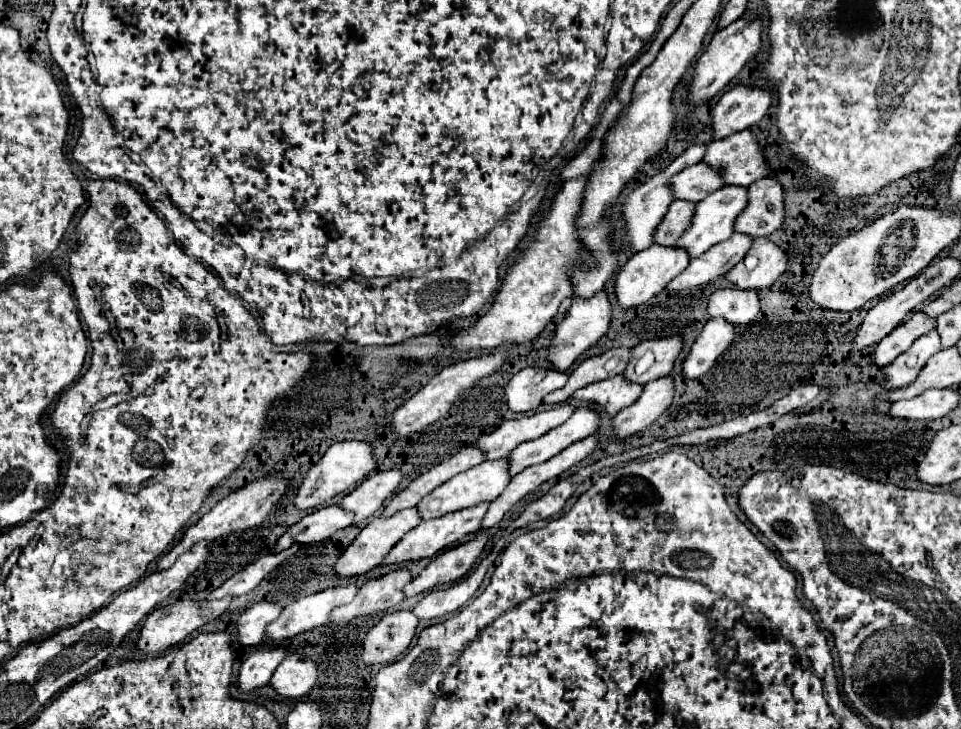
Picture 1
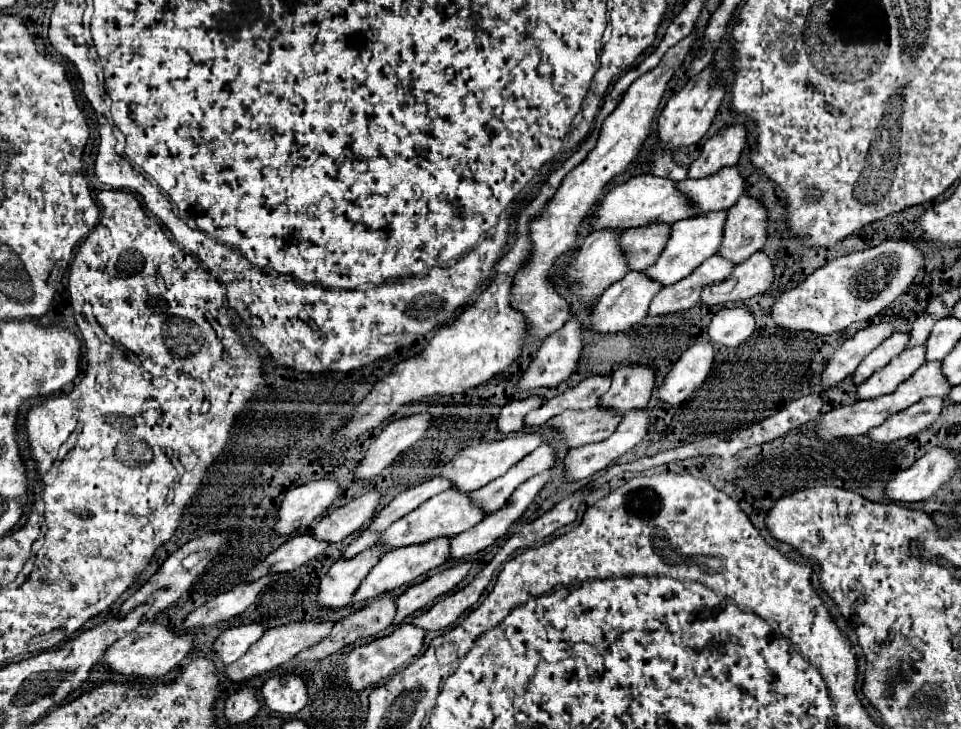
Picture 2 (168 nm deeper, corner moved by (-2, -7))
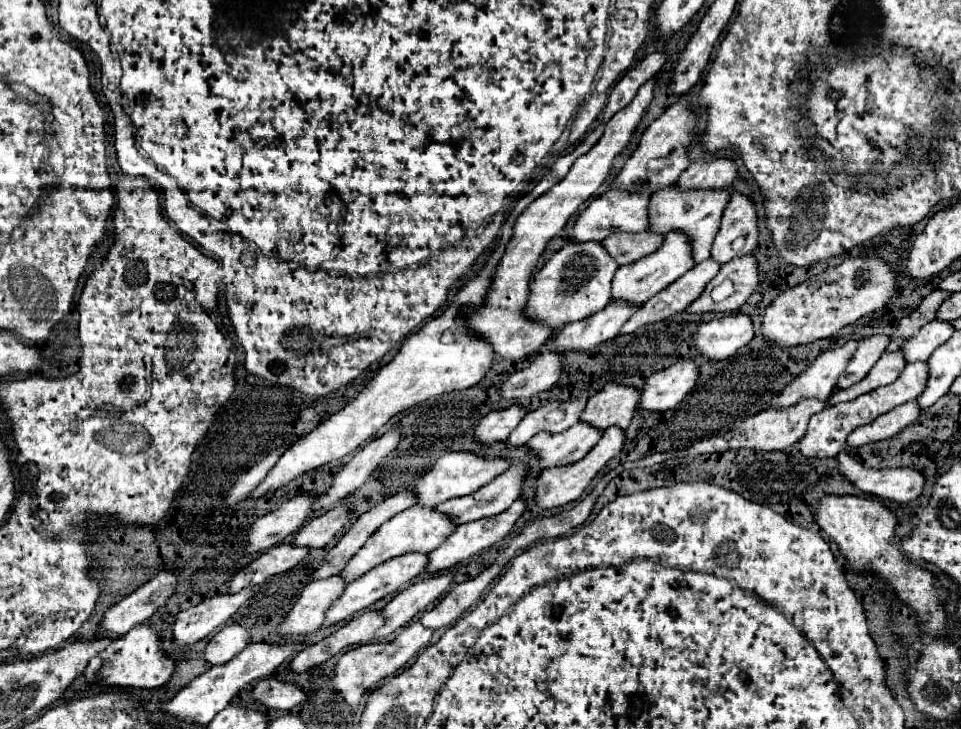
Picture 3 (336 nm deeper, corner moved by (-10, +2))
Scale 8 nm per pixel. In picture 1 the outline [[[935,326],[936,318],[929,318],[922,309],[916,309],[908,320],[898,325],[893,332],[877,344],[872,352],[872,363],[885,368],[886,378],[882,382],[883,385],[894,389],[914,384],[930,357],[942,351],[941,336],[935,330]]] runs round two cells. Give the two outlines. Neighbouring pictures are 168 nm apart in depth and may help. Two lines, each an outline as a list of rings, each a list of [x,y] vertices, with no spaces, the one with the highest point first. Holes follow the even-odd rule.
[[[922,309],[912,312],[910,318],[905,320],[884,337],[872,352],[872,363],[879,367],[889,366],[901,353],[905,353],[922,335],[935,329],[936,318],[929,318]]]
[[[933,329],[914,341],[908,351],[901,353],[889,366],[885,366],[886,378],[883,385],[888,388],[902,388],[914,384],[930,357],[942,351],[941,336]]]

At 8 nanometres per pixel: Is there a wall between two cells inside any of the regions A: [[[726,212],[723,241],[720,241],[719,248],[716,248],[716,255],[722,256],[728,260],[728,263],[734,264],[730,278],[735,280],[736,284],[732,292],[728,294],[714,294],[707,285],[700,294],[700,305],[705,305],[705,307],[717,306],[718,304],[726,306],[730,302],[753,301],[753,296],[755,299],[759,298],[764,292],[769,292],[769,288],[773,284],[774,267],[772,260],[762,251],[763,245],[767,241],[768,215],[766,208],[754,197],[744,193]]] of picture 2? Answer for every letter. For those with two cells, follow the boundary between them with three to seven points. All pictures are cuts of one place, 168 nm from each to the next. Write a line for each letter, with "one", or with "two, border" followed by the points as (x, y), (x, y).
A: two, border (761, 251), (756, 251), (742, 262), (734, 265)

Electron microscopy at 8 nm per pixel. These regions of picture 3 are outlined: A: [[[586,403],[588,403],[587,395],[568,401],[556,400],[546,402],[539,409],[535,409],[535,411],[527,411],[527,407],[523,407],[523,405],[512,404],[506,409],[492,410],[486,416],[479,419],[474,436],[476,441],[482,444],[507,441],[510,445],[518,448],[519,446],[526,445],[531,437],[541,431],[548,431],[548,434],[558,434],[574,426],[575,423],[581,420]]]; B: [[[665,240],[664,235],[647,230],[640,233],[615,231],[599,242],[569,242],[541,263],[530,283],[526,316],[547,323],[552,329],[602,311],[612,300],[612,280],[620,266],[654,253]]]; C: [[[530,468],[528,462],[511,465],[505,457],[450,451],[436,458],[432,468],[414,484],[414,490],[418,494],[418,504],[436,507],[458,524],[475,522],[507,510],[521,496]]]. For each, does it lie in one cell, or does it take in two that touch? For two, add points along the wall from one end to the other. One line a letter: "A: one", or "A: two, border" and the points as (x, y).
A: two, border (528, 411), (506, 437), (506, 440)
B: two, border (602, 242), (606, 251), (619, 266)
C: two, border (510, 464), (505, 470), (472, 492), (463, 496), (451, 497), (435, 506)

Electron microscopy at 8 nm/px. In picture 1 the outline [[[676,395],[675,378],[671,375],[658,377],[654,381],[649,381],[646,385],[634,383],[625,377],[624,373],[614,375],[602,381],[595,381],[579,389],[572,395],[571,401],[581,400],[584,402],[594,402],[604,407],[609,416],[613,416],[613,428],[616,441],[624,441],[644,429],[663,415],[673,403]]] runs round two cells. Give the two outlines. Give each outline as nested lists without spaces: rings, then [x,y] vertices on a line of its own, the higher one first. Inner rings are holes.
[[[624,373],[614,375],[602,381],[595,381],[579,389],[572,395],[571,401],[594,402],[604,407],[609,416],[632,405],[643,394],[645,385],[629,381]]]
[[[671,375],[646,383],[639,399],[613,416],[616,441],[624,441],[652,425],[671,407],[675,395],[676,383]]]

